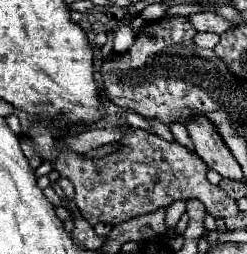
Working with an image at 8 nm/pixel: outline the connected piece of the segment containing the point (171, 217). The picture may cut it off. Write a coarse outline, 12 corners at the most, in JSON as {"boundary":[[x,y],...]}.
{"boundary":[[185,202],[167,208],[167,228],[177,230],[177,222],[185,212]]}

